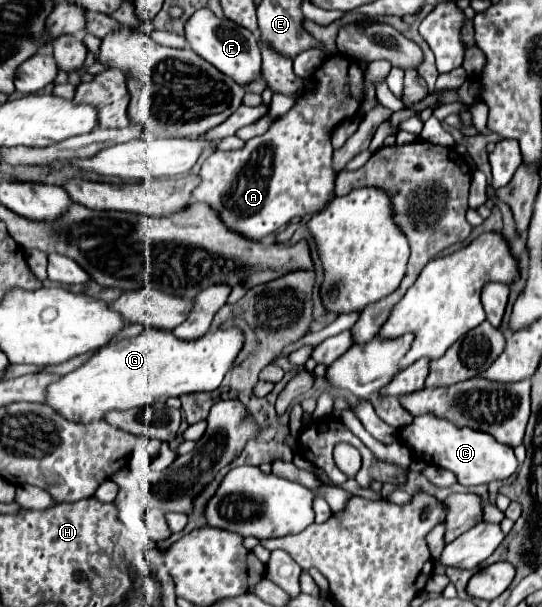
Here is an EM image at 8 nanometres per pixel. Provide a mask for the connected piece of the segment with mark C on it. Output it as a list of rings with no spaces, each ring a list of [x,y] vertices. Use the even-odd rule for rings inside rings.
[[[433,413],[413,417],[411,425],[397,429],[397,439],[413,453],[413,457],[429,465],[453,471],[459,477],[459,483],[465,487],[485,485],[495,479],[507,479],[517,471],[517,457],[513,453],[513,447],[497,443],[497,439],[493,439],[493,435],[489,433],[473,431],[471,427],[457,427]]]

